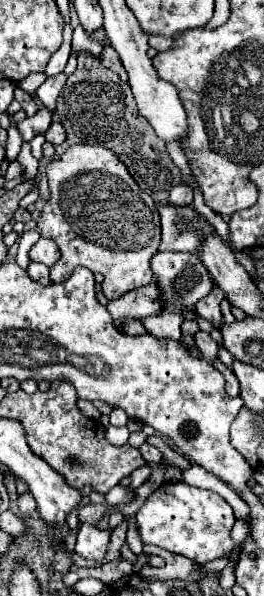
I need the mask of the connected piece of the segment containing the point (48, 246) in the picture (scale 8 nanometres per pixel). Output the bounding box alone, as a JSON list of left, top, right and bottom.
[29,237,59,267]

